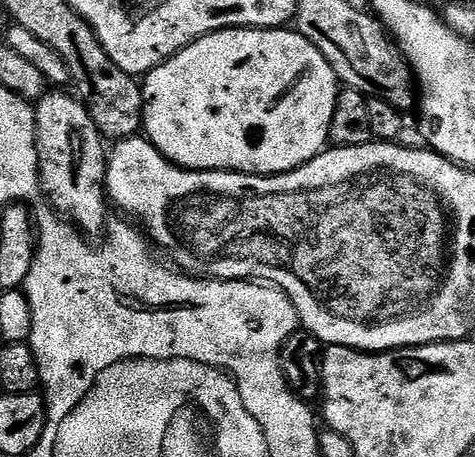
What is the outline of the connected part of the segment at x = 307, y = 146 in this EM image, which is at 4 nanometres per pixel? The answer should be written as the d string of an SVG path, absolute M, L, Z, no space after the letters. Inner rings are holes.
M237 28L234 30L213 30L205 38L197 42L191 42L185 50L179 50L176 55L154 68L143 79L142 89L144 91L144 120L142 123L143 133L149 142L171 162L183 166L186 170L230 170L240 174L273 175L289 173L299 166L314 160L323 153L329 145L330 120L334 120L334 108L336 98L340 95L342 86L336 77L334 68L302 36L292 28L277 28L275 30L257 30L255 28Z

